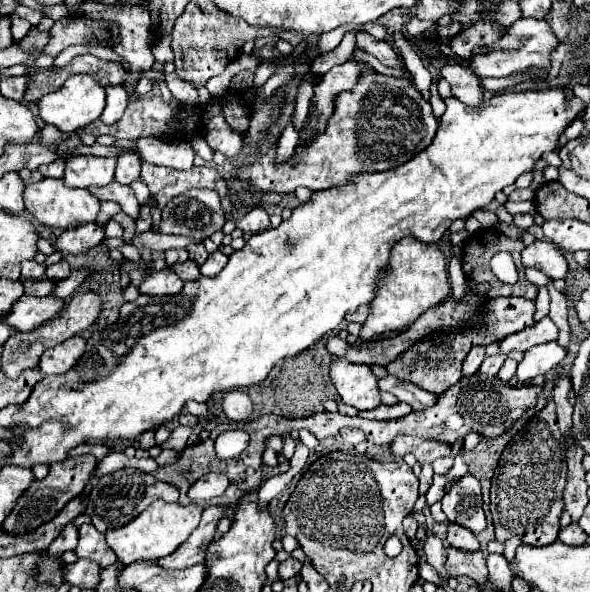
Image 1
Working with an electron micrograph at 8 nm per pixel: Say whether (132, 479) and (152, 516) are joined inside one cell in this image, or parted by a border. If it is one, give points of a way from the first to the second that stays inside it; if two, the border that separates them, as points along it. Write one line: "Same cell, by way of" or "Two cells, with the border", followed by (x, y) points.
Two cells, with the border (104, 534), (107, 532), (107, 529), (123, 527), (123, 525), (134, 521), (156, 500), (163, 500), (167, 503), (178, 502)

